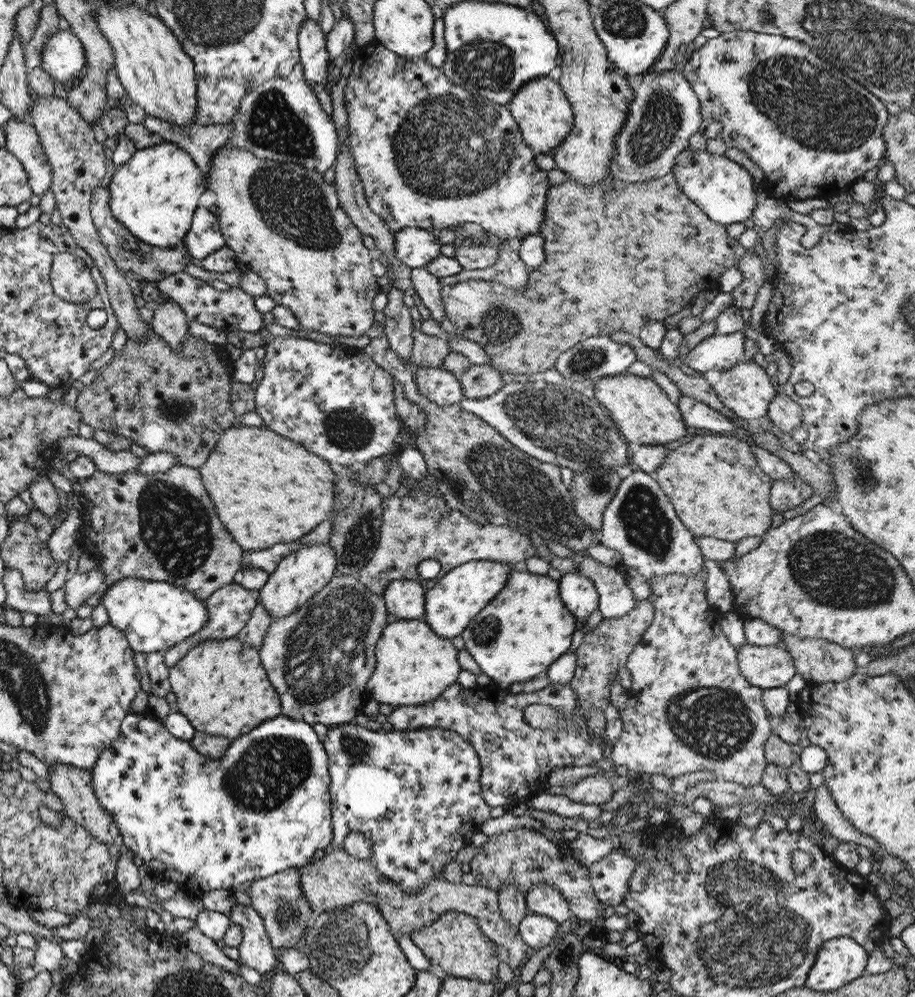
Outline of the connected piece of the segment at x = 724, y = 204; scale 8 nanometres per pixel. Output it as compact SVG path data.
M688 144L677 153L671 173L675 176L677 188L687 196L687 199L698 206L710 222L723 227L750 219L753 208L762 196L762 190L755 185L741 165L724 155L708 153L706 149L693 151Z

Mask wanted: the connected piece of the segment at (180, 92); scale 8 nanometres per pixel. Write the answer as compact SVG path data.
M99 6L93 14L97 33L111 47L116 77L131 103L152 117L169 122L175 128L193 126L195 118L195 77L193 61L183 52L175 35L147 10L137 6Z

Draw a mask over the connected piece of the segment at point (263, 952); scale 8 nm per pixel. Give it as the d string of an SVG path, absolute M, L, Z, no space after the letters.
M237 902L229 908L228 916L230 923L241 927L242 939L236 948L240 964L245 964L260 975L271 972L278 959L269 944L261 916L251 906L243 906Z

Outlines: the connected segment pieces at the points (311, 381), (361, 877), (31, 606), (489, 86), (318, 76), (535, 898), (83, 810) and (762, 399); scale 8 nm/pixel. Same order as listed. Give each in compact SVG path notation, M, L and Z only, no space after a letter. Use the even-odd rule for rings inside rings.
M265 327L255 331L267 339L267 343L263 346L265 348L264 358L262 359L263 376L253 391L255 406L252 410L259 415L263 426L272 430L275 434L279 434L279 436L285 436L285 438L301 444L305 450L313 452L315 456L323 458L324 461L335 462L335 464L341 464L341 466L345 467L358 467L371 461L372 458L395 450L395 440L399 438L399 422L397 422L397 414L395 414L395 407L393 406L393 378L386 370L379 368L379 365L376 365L371 360L371 357L352 348L339 348L327 344L319 344L304 338L293 338L291 336L287 338L273 337Z
M342 846L333 848L319 860L312 859L300 867L298 873L300 874L301 892L309 902L311 912L314 913L312 919L314 915L321 914L321 912L351 906L353 902L367 902L367 904L377 906L379 914L389 924L389 930L395 937L399 934L410 934L415 928L423 928L423 926L431 924L435 918L439 918L439 914L455 910L475 918L479 924L479 930L489 940L507 950L508 966L514 974L517 974L521 967L527 946L521 940L521 936L515 934L509 928L509 924L505 922L505 918L499 914L498 894L485 886L477 884L468 886L460 881L449 882L439 877L433 877L433 879L429 879L429 883L423 887L423 890L419 889L415 893L409 893L409 891L403 891L395 881L381 875L381 872L375 869L375 865L371 865L370 859L350 857Z
M4 567L1 582L6 592L5 605L18 612L31 612L37 616L47 616L50 624L59 624L61 615L51 611L49 592L45 588L37 591L26 591L23 588L21 573L17 569Z
M462 1L443 9L443 40L447 54L440 69L455 85L483 95L497 104L507 105L517 89L529 80L547 76L557 66L557 41L530 8L507 4Z
M305 16L296 39L304 80L313 84L323 84L328 91L332 83L327 81L329 80L327 75L329 53L325 48L325 30L326 28L317 24L317 21Z
M547 882L531 886L524 895L524 900L527 913L545 916L549 920L555 920L559 925L569 918L570 910L567 901Z
M59 764L47 766L47 771L49 771L49 776L47 776L49 788L61 801L64 816L73 820L99 842L103 842L103 844L118 843L117 826L110 814L99 805L99 801L93 793L93 787L91 787L90 773L81 768L75 768L75 766Z
M742 359L737 361L733 367L721 372L721 378L712 387L723 406L733 412L735 416L745 421L755 421L766 415L769 401L775 396L773 381L769 379L759 364L748 359Z

